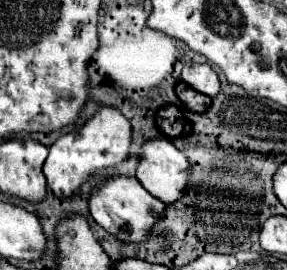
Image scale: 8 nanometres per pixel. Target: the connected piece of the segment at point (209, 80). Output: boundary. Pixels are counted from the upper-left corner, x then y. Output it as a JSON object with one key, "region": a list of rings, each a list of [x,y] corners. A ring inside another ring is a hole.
{"region":[[[188,65],[182,69],[182,81],[188,83],[192,89],[208,95],[208,97],[216,97],[216,93],[220,91],[220,81],[218,75],[212,71],[210,65]]]}

